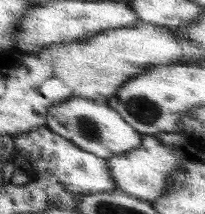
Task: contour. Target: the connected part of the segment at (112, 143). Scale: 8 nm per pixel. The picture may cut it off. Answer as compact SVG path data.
M68 99L53 104L47 111L45 125L57 135L68 139L77 147L88 151L97 157L111 159L137 149L142 142L142 133L131 127L112 107L104 100Z

